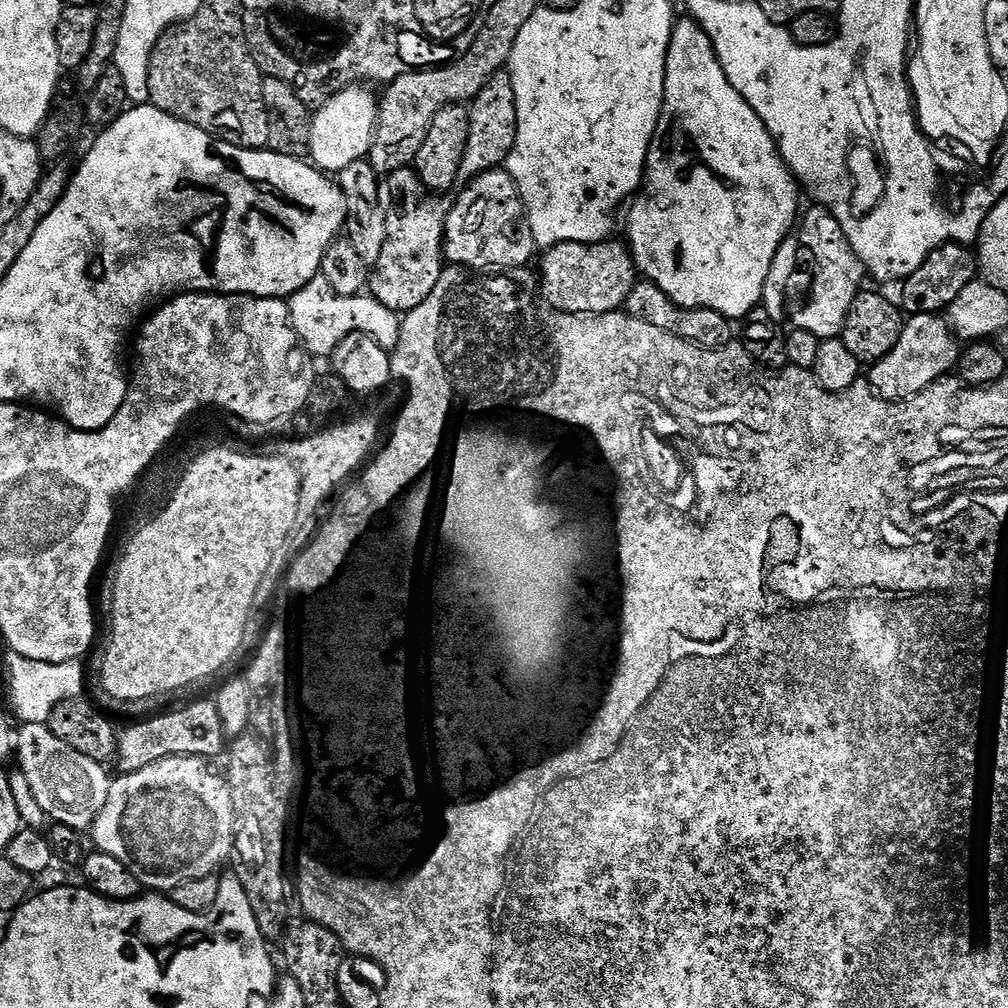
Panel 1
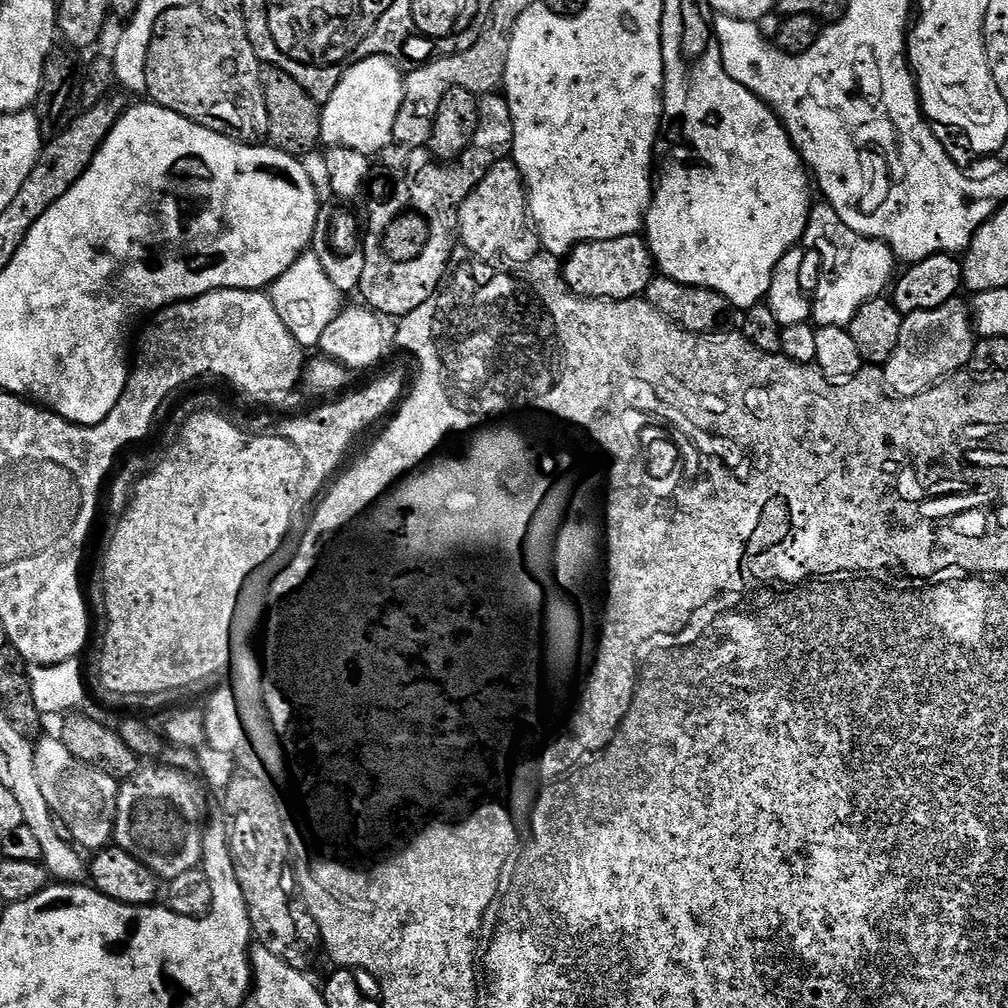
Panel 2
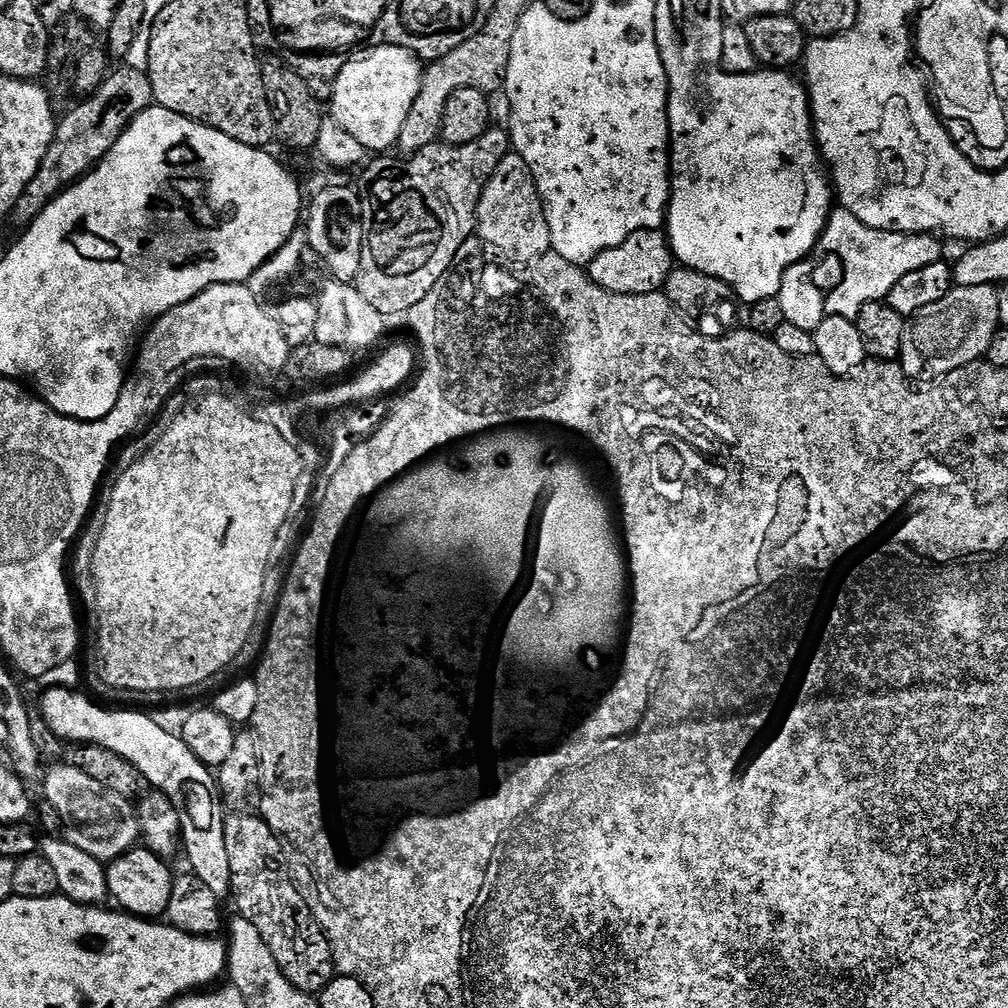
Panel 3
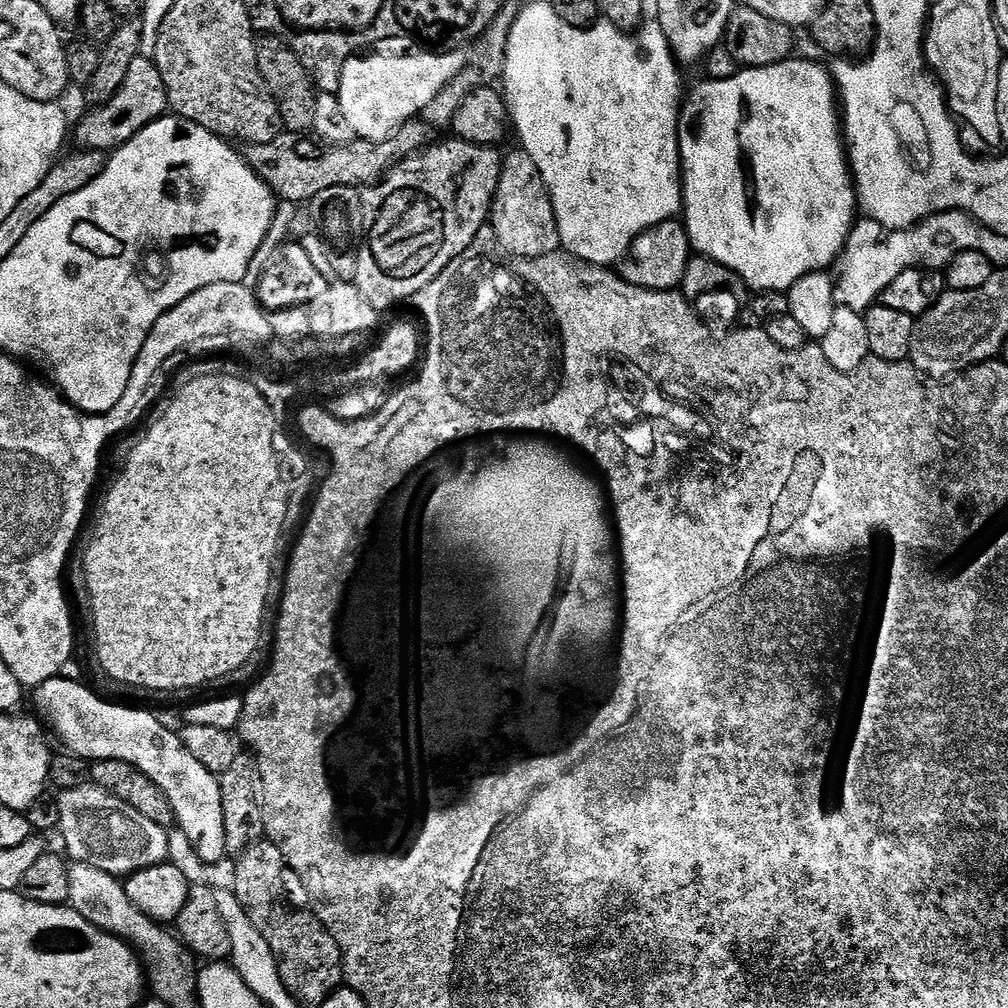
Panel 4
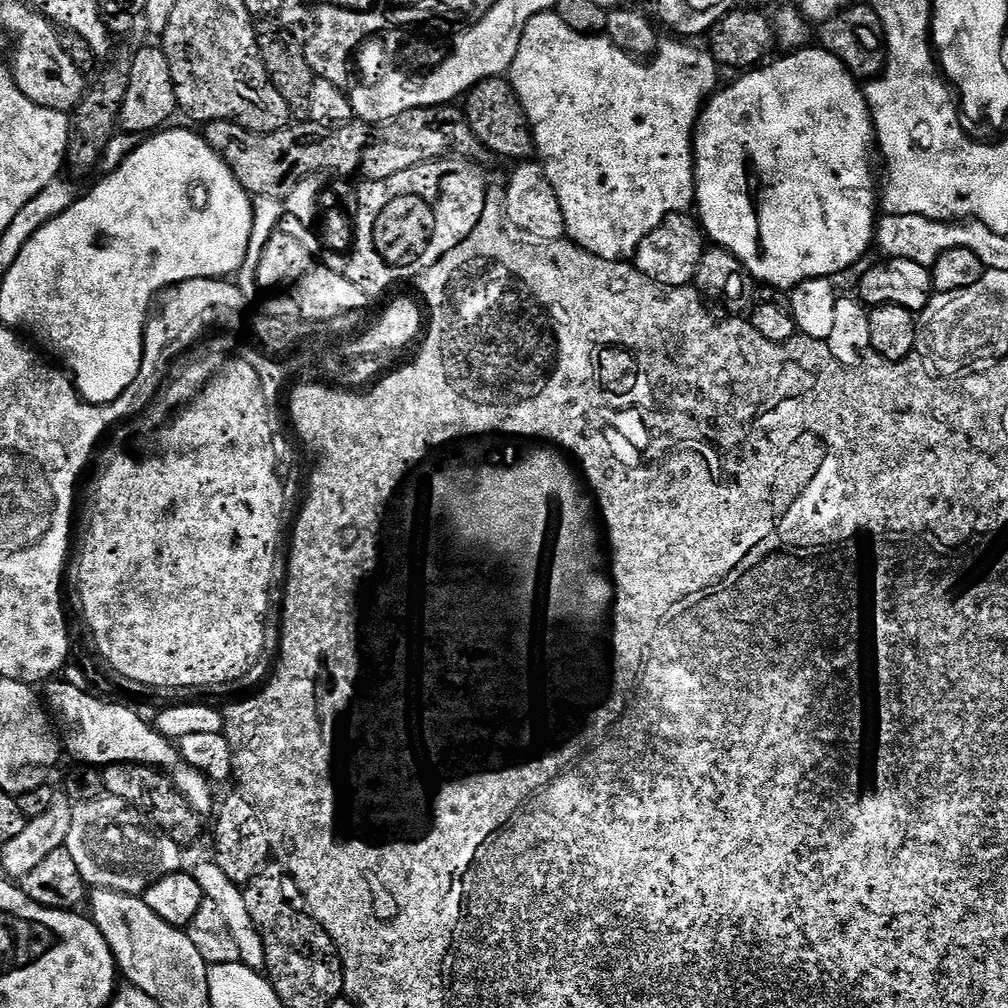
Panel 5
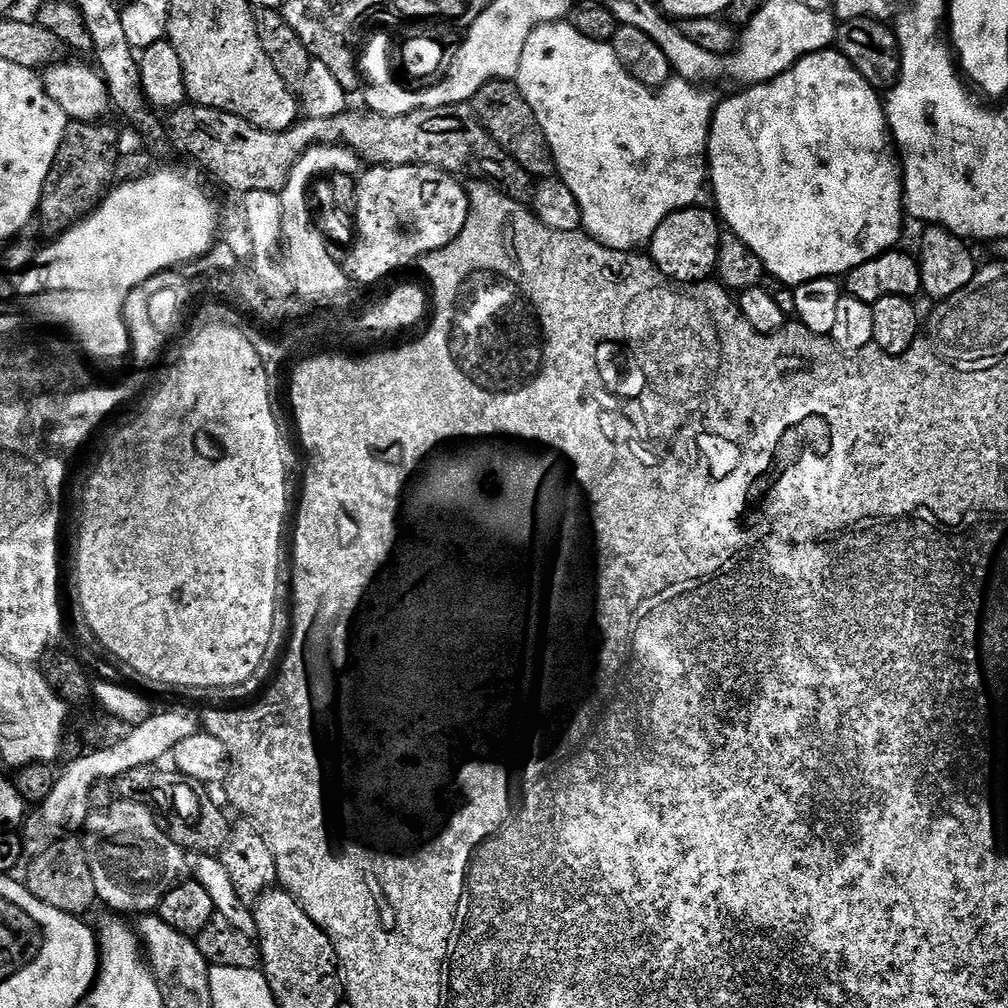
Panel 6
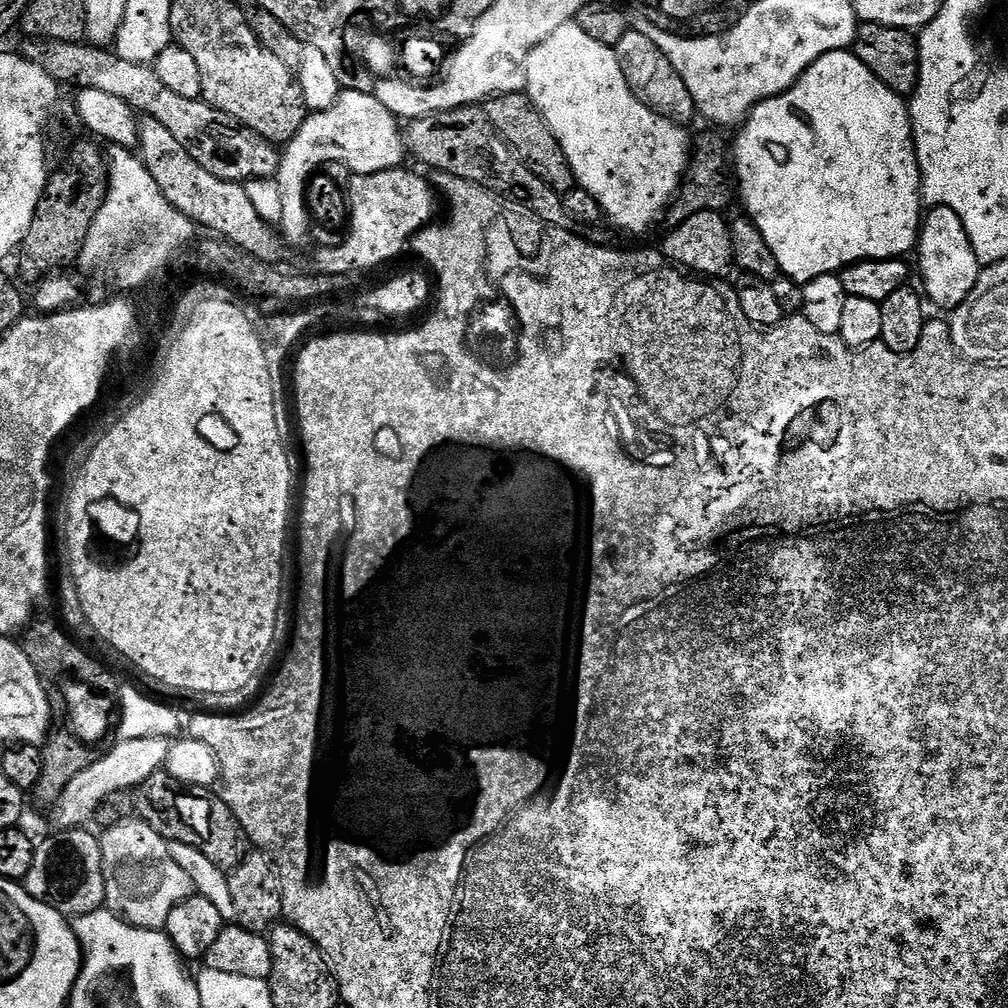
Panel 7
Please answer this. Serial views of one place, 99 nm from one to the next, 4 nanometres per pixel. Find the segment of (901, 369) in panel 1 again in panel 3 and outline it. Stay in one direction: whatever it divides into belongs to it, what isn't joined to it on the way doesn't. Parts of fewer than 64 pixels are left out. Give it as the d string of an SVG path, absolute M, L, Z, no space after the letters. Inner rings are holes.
M995 284L986 286L953 287L934 306L918 310L907 321L902 350L898 361L909 381L917 382L923 376L943 378L949 372L967 364L983 361L1002 325L998 314L1000 294Z

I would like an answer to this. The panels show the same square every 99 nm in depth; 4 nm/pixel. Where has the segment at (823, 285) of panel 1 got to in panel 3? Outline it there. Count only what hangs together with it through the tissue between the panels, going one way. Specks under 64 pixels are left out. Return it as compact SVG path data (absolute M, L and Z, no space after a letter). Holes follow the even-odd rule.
M833 207L828 216L828 225L820 235L819 247L833 252L840 259L844 273L832 289L827 289L824 297L825 313L855 320L867 304L887 301L890 290L894 290L894 286L898 286L906 274L914 274L914 270L922 270L922 266L930 266L942 259L945 255L944 248L939 242L941 243L939 239L925 238L920 234L871 228L858 222L850 210Z

